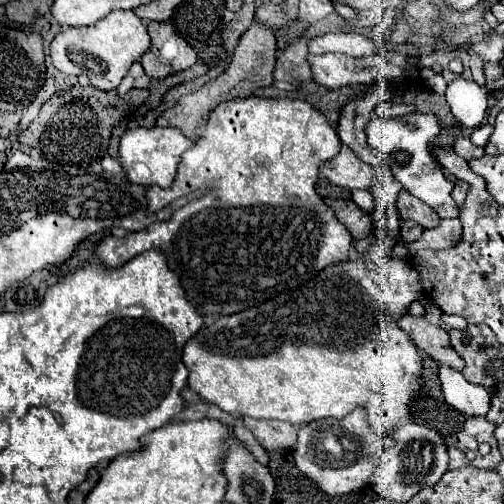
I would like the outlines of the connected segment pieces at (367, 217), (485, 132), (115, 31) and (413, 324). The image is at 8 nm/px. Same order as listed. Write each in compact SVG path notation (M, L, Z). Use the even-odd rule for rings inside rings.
M327 198L325 204L331 210L335 210L337 220L351 232L353 242L363 240L363 238L367 238L371 234L371 230L373 230L371 214L363 214L357 206L353 206L351 200L333 200L333 198Z
M491 124L479 126L479 128L475 128L473 134L471 134L471 142L473 142L475 146L485 146L487 140L489 140L489 136L491 136L491 132L493 132L493 126L491 126Z
M115 10L93 26L65 28L51 42L51 60L63 74L85 74L91 86L99 90L115 90L129 72L131 64L149 50L151 38L147 26L133 10Z
M405 314L403 318L399 318L399 326L409 334L413 344L435 362L451 366L457 372L465 368L463 358L453 350L449 342L449 334L443 328L433 326L425 318L417 318L411 314Z

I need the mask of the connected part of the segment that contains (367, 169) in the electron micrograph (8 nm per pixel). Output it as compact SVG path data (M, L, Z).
M345 144L341 146L339 154L327 162L321 164L319 172L335 186L341 188L361 188L361 190L371 190L375 184L375 168L359 160Z

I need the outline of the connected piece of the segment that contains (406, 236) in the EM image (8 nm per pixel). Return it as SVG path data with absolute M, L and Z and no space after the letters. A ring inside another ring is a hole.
M404 221L400 225L399 235L403 241L413 242L421 237L423 230L424 228L414 221Z

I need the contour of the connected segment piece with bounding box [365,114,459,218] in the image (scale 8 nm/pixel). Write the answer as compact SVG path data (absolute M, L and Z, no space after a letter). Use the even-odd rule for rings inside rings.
M411 114L411 116L393 118L393 120L375 118L369 122L365 132L369 136L369 144L375 150L385 152L389 156L391 172L393 172L395 180L399 180L403 184L405 190L409 190L413 196L417 196L419 200L423 200L425 204L435 208L435 212L441 218L457 218L459 206L451 198L453 182L445 178L443 168L439 166L439 162L435 160L435 154L433 154L435 140L441 134L441 126L439 126L439 120L435 118L435 114Z

